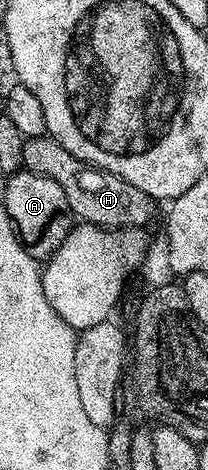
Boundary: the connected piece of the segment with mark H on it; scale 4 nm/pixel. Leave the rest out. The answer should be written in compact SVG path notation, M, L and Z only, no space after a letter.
M48 134L26 139L21 162L24 170L51 177L51 181L55 181L59 189L63 189L63 197L67 197L67 205L74 216L78 220L94 223L97 227L148 228L153 214L157 211L158 204L150 195L143 193L143 189L135 189L131 181L123 181L123 177L67 153L67 149L63 149L63 145L59 145L59 141L55 141Z

